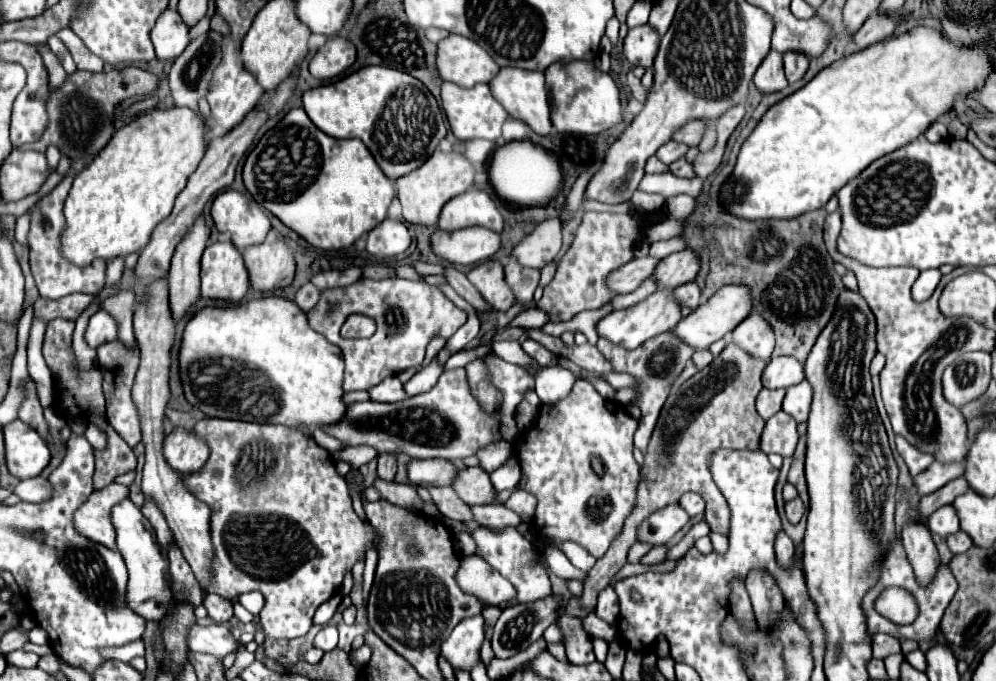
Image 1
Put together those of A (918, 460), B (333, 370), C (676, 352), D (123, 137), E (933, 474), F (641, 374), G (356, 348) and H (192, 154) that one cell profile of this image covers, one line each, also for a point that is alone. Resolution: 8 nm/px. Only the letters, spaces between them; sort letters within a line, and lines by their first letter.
A
B
C F
D H
E
G

